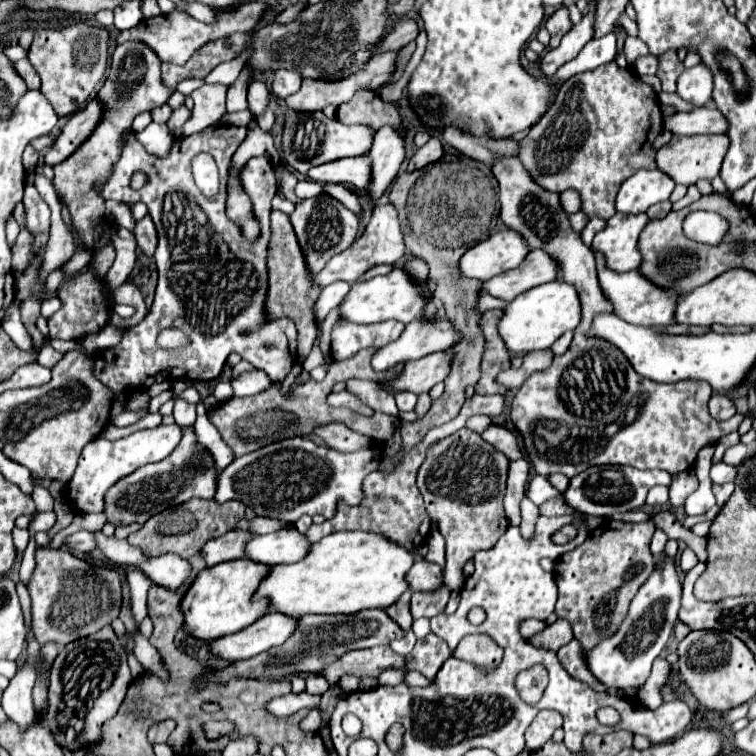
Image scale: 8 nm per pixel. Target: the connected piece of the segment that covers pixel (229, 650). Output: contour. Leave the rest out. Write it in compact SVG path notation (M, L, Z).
M266 613L262 619L256 619L250 627L224 635L208 643L210 653L222 661L242 661L258 653L268 651L270 647L282 645L294 631L296 619L282 613Z

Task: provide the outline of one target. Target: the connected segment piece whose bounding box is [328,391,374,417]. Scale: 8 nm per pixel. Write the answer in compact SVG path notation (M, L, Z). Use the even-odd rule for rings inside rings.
M342 391L342 393L332 393L332 395L328 395L328 403L330 403L332 407L350 407L350 409L362 413L362 415L368 415L368 417L374 413L366 403L362 403L362 401L360 401L356 395L352 395L350 391Z

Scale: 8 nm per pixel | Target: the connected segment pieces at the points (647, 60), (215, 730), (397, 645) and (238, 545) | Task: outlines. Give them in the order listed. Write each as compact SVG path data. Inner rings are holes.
M654 55L638 57L634 69L636 69L638 75L652 75L652 73L656 73L656 69L658 69L658 59L656 59Z
M212 719L204 725L204 733L206 733L208 739L220 739L222 735L232 733L232 725L228 721L214 721Z
M408 631L400 641L394 641L394 643L390 643L390 647L396 651L396 653L402 653L402 655L408 655L410 651L412 651L412 647L414 647L414 643L416 643L416 635L412 633L412 631Z
M234 529L228 535L222 535L218 539L212 539L210 543L206 543L206 547L202 547L200 555L204 557L206 565L218 565L222 561L230 561L230 559L240 559L244 555L244 545L252 539L252 535L248 531L240 531Z

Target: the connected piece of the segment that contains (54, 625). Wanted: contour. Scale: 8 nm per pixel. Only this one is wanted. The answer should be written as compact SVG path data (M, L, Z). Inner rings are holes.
M36 549L36 567L28 581L28 593L32 599L32 633L40 645L46 641L66 645L92 635L110 625L122 605L120 573L82 561L68 549Z

